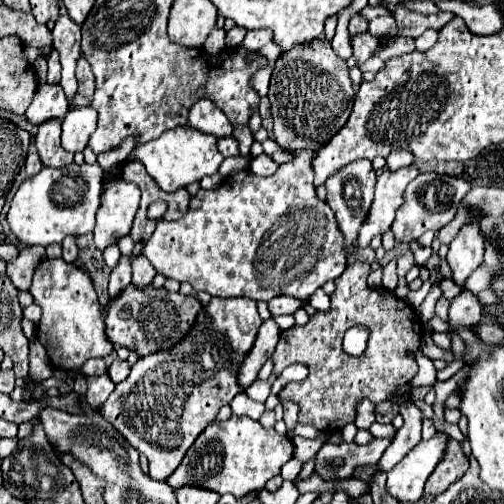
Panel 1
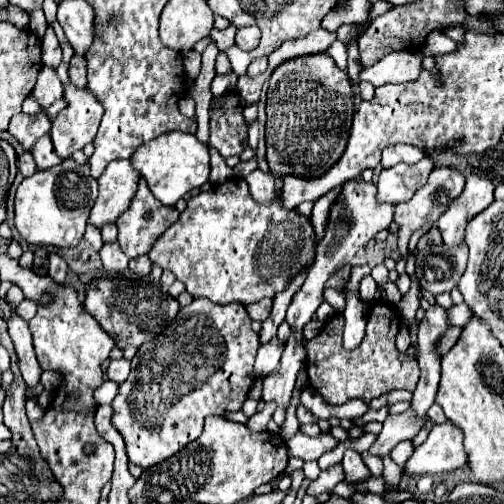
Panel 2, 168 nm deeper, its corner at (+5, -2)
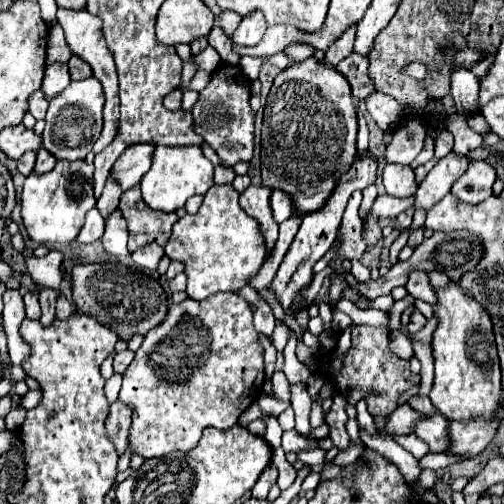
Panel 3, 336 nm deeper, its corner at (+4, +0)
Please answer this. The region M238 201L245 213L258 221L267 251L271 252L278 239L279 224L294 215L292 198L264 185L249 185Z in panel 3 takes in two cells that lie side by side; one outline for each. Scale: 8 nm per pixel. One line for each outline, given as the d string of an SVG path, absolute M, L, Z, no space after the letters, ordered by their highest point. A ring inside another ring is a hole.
M249 185L238 200L245 213L258 221L261 234L265 240L265 246L267 246L269 252L274 249L279 229L279 224L273 218L271 206L269 205L271 192L272 189L264 185Z
M272 190L269 196L269 205L277 224L283 223L286 219L294 215L292 198L283 191Z

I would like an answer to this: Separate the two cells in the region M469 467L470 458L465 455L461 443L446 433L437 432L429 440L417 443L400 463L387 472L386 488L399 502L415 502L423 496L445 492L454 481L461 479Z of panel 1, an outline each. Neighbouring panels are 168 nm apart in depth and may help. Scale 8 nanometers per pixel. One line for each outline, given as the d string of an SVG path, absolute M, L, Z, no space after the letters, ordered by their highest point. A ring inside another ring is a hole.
M437 432L429 440L421 440L387 472L386 488L395 500L415 502L424 496L425 482L444 460L448 438L446 433Z
M448 438L444 460L437 464L425 482L424 496L436 496L445 492L454 481L461 479L469 467L470 458L465 455L461 443Z

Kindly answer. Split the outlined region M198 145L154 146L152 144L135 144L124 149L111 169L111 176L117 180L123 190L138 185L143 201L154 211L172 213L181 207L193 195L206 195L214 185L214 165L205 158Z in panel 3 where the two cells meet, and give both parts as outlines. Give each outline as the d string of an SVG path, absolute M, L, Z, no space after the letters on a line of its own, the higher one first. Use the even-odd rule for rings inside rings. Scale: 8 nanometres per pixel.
M135 144L124 149L110 172L123 190L141 182L143 175L151 168L155 148L152 144Z
M158 144L154 149L152 165L143 175L138 186L143 201L154 211L172 213L181 207L193 195L206 195L214 185L214 165L205 158L198 145L168 147Z

